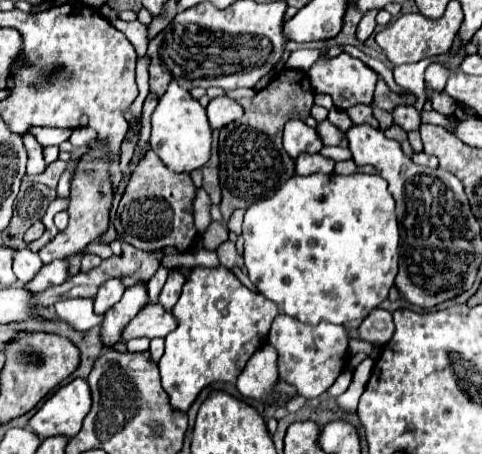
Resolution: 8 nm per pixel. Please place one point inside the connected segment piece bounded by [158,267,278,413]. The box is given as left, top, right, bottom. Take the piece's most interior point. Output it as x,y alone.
221,323

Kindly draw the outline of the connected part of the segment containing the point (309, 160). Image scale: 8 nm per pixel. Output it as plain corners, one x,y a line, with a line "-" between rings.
300,155
296,159
296,173
298,175
312,175
312,173
324,173
324,175
330,175
334,171
334,161
332,159
326,159
322,155

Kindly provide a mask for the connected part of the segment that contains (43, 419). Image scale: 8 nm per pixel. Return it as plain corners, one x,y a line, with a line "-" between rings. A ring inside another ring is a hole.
84,379
60,387
28,421
28,427
40,437
74,437
82,429
82,419
90,411
90,387

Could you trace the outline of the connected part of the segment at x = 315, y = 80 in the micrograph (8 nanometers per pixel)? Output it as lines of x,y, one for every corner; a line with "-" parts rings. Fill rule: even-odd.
340,53
340,55
331,59
319,58
309,69
308,77
315,93
330,95
332,101
334,101
334,107
342,109
342,111
346,111
354,105
360,105
360,103
364,103
364,105
372,103
374,85
378,81
378,75
368,65
364,65
360,59
350,57
348,53
-
350,59
354,63
348,63

